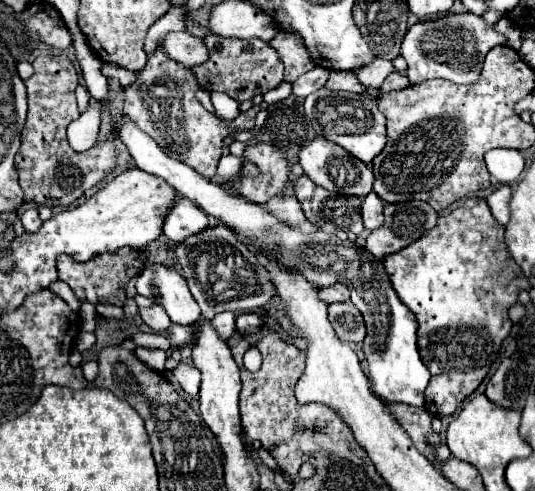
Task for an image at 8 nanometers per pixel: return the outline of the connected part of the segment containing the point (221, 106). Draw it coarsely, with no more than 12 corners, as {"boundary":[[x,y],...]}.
{"boundary":[[211,92],[217,116],[233,120],[239,116],[239,104],[221,92]]}

